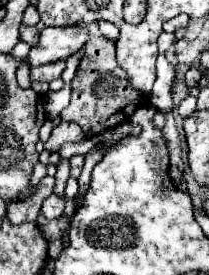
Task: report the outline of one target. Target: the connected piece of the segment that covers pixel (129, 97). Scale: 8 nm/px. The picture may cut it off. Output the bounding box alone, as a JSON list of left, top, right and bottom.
[61,45,147,137]

